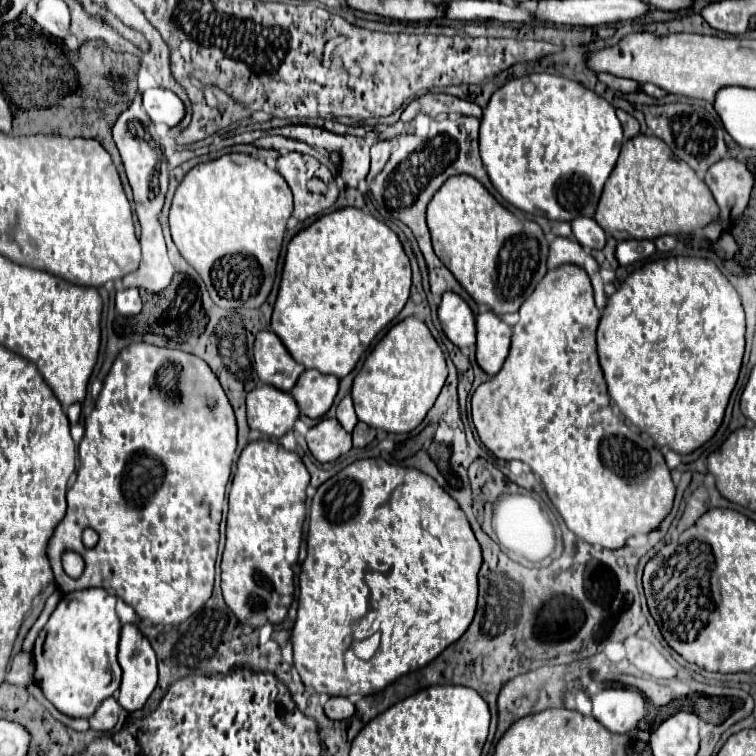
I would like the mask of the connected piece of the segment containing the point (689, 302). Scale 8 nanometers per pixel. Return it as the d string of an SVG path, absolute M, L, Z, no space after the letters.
M695 256L653 260L629 274L609 298L597 330L597 352L609 396L621 414L641 432L647 432L657 446L691 454L711 440L721 426L729 396L739 378L745 352L745 312L741 298L711 260Z

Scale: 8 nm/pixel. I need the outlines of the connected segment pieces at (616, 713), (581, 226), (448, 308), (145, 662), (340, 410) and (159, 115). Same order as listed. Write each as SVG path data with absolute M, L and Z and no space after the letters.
M607 688L591 696L593 716L615 734L637 732L641 718L647 712L647 702L639 690Z
M579 218L571 222L573 228L573 236L577 238L577 242L581 246L585 246L587 250L601 250L607 242L603 228L593 220L593 218Z
M445 292L439 304L439 320L447 338L459 346L469 348L475 346L475 316L469 304L453 292Z
M125 624L121 630L119 664L123 680L117 700L129 712L139 710L157 686L157 660L149 640L135 624Z
M345 396L345 398L339 402L339 406L337 406L337 418L339 418L339 422L343 424L343 428L345 428L347 432L353 432L353 428L355 428L355 424L357 424L359 420L357 420L357 414L355 414L351 396Z
M163 88L147 90L143 94L143 106L153 122L161 122L167 126L177 126L185 116L185 104L181 102L181 98Z

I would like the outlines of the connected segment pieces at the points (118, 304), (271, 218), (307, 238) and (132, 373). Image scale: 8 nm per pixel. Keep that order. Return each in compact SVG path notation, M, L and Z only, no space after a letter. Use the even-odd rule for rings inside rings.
M125 288L115 294L115 308L123 316L139 314L141 312L141 296L137 288Z
M289 152L287 156L281 156L277 160L277 170L271 170L263 160L251 158L249 154L225 154L217 160L203 162L191 168L173 196L173 204L169 210L173 242L177 244L181 256L199 272L199 276L207 284L211 300L221 308L259 308L273 288L277 260L285 236L285 224L291 212L297 220L303 222L331 208L339 196L339 188L335 184L333 174L313 156ZM311 178L319 178L321 182L325 182L327 194L309 192L307 180Z
M341 208L321 216L289 242L271 330L305 368L345 378L357 366L373 338L403 310L409 290L411 264L397 234L359 208Z
M133 342L127 348L123 348L109 374L103 380L103 388L101 394L95 402L95 408L91 412L91 416L85 418L85 436L79 442L79 470L77 470L77 480L75 484L67 490L67 514L65 518L55 526L53 536L47 542L47 558L51 564L51 570L55 574L55 582L57 588L67 594L67 592L75 592L75 590L85 590L85 588L105 588L109 592L113 592L117 598L121 598L123 602L127 602L129 606L135 608L137 616L141 620L149 620L153 624L181 624L183 620L187 620L193 612L197 612L209 598L213 592L213 574L215 574L215 563L217 558L217 546L219 546L219 522L221 522L221 510L223 510L226 498L227 483L231 476L231 462L233 462L233 454L237 448L237 422L235 422L235 412L217 380L217 376L211 372L211 368L197 356L181 352L181 350L171 350L171 348L161 348L155 344L147 344L147 342ZM85 528L93 528L99 534L99 542L95 544L95 548L85 548L81 534ZM65 550L73 550L77 554L81 554L81 558L85 560L85 570L83 574L73 580L63 572L61 566L61 556Z

